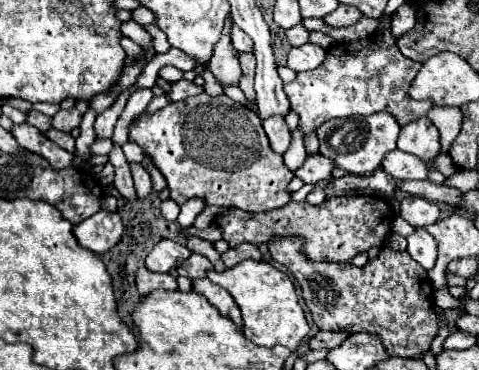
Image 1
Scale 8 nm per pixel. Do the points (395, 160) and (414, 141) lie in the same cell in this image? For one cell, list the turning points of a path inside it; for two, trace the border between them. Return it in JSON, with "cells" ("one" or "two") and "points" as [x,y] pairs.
{"cells":"two","points":[[397,148],[400,151],[404,151],[404,153],[420,158],[428,170],[428,178]]}

